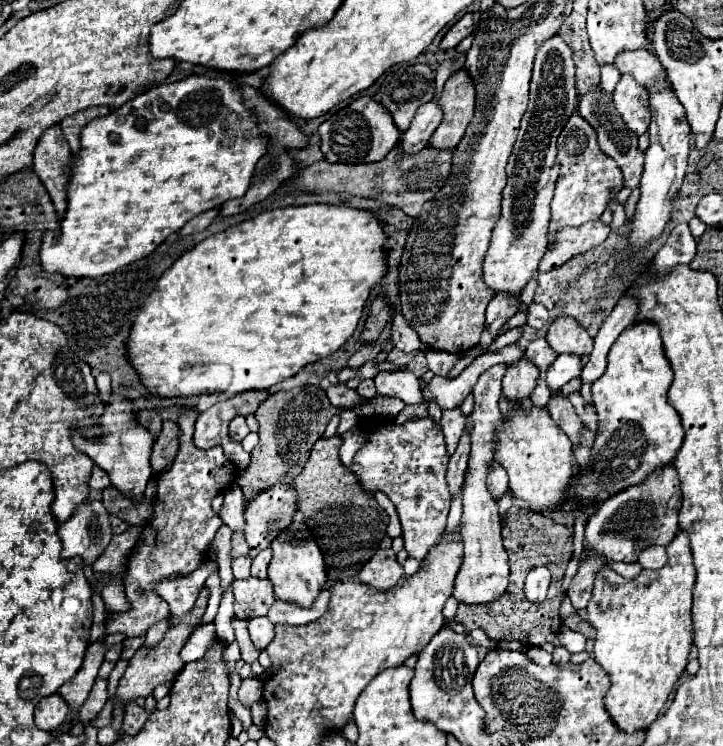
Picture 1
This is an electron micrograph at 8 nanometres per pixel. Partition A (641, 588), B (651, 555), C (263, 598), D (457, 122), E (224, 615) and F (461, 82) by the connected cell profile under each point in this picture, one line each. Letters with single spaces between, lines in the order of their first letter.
A
B
C
D F
E

